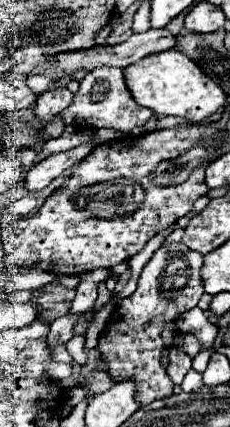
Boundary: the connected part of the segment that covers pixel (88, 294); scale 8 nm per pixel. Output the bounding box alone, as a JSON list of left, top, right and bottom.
[71,269,111,335]

